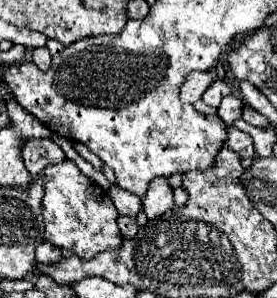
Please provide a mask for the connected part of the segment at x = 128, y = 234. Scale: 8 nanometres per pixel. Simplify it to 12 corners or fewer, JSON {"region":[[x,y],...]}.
{"region":[[118,217],[118,227],[124,239],[138,233],[134,217]]}

